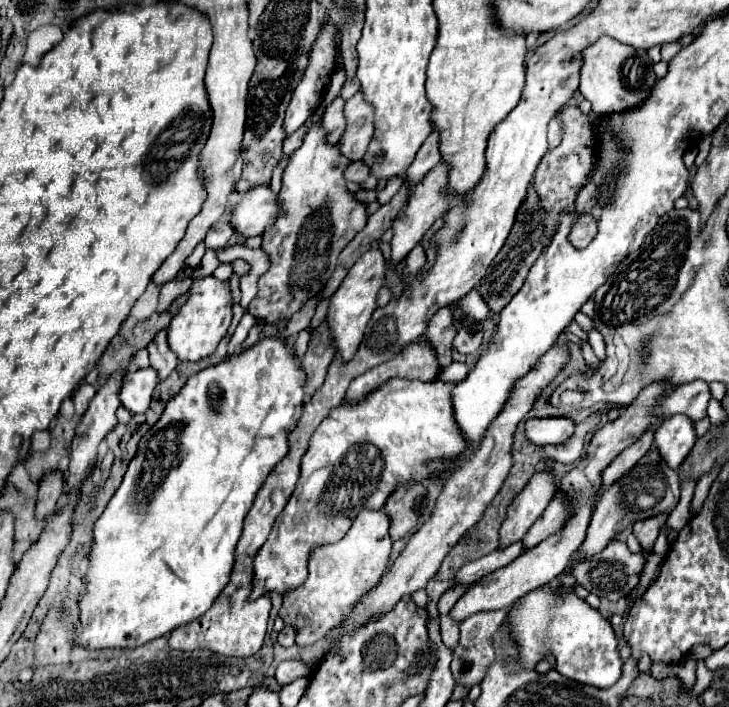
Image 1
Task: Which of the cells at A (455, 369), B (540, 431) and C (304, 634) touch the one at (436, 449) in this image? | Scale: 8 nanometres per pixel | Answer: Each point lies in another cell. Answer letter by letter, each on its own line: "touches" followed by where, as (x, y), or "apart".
A: touches (446, 380)
B: apart
C: touches (331, 542)

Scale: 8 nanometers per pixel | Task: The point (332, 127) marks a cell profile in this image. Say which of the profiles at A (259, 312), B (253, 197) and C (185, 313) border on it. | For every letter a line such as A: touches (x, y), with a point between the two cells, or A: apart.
A: touches (324, 135)
B: apart
C: apart

